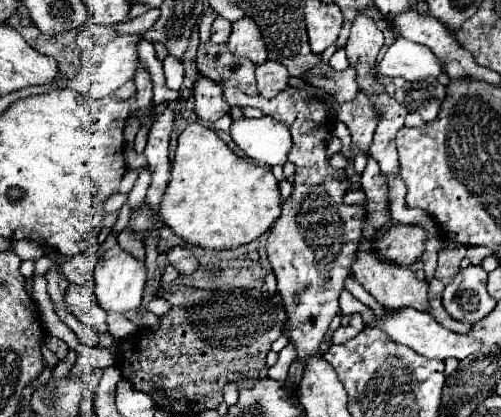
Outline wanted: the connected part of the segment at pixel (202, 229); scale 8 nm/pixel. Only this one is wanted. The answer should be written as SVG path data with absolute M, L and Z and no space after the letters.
M201 123L181 131L171 179L159 203L159 219L177 237L205 249L229 249L261 237L279 213L281 195L269 167L237 157L213 129Z

